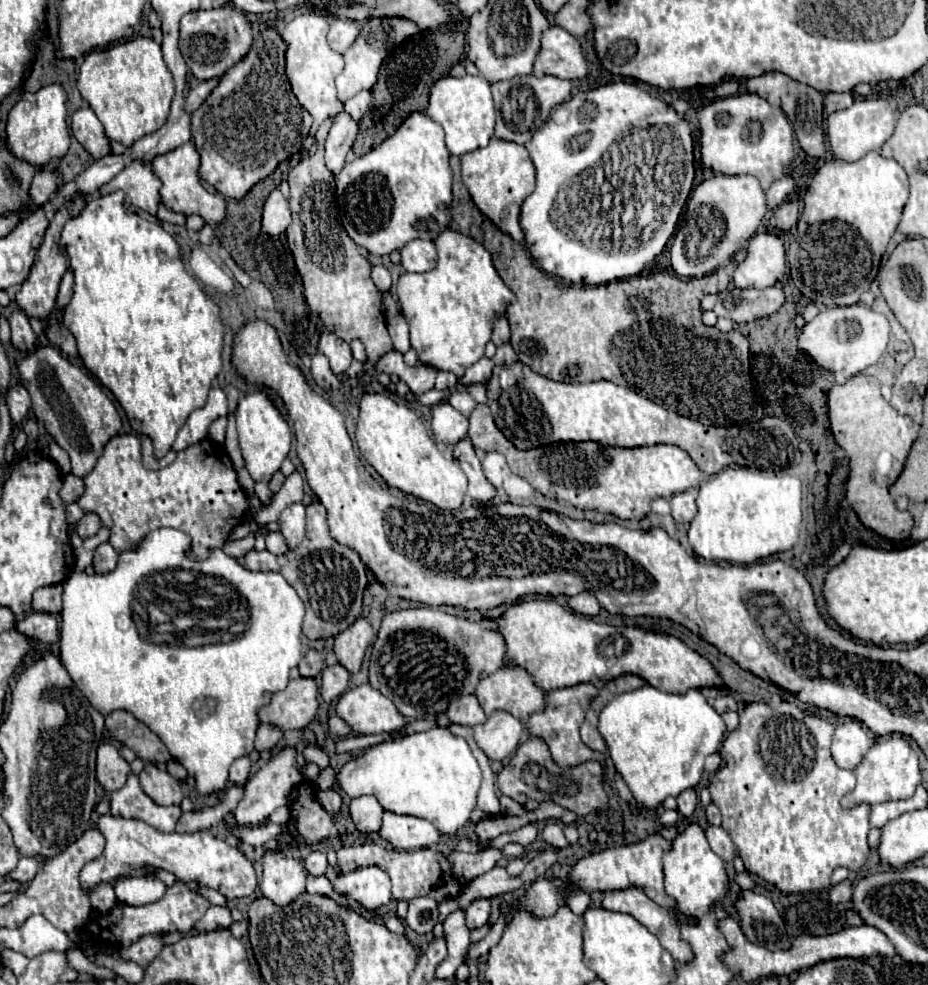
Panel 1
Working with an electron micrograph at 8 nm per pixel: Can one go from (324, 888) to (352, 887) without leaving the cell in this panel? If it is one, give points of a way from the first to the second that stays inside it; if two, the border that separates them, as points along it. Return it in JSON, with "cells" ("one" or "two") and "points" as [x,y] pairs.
{"cells":"two","points":[[331,881],[331,887],[334,887],[334,890],[339,895],[347,896],[347,899],[355,900],[355,903],[361,904],[365,909],[375,913]]}

